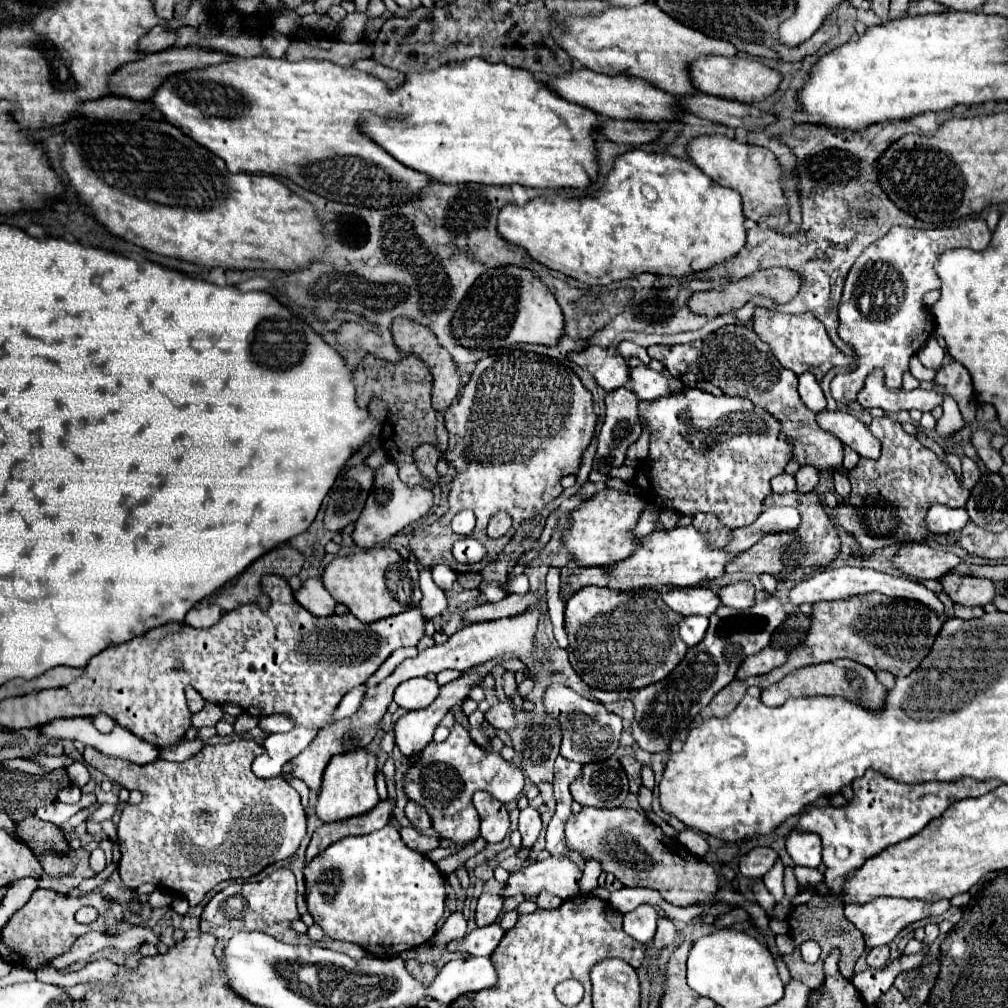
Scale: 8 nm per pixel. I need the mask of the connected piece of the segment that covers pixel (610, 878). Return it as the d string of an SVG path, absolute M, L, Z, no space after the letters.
M602 872L598 880L599 887L605 887L610 892L619 890L623 887L623 884L615 878L611 873Z

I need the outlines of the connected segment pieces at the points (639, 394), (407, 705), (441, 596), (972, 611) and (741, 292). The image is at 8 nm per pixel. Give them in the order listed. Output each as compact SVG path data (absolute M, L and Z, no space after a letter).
M644 364L630 368L630 390L638 400L656 400L660 396L672 394L668 380L660 372L654 372Z
M412 678L402 682L394 692L394 702L404 710L422 710L436 700L440 686L428 678Z
M423 568L419 572L419 586L424 592L424 598L418 606L424 618L432 620L434 616L440 616L446 610L446 594L434 583L430 568Z
M954 604L954 616L964 618L964 620L978 618L978 616L982 616L982 608L966 608L966 606L960 606L960 604Z
M766 268L766 270L754 272L754 274L738 280L738 282L728 282L724 286L708 290L708 292L694 292L690 296L688 308L700 316L720 316L720 314L728 314L728 312L742 308L754 296L766 296L766 298L774 300L776 304L786 304L798 294L798 288L800 288L800 278L792 270L788 270L788 268Z

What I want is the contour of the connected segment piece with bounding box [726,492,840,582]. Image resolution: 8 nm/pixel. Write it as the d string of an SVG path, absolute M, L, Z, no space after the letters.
M790 492L790 494L772 494L764 500L762 510L768 506L794 506L802 514L802 522L792 532L778 532L762 536L752 548L740 552L732 562L728 562L726 572L750 572L750 574L770 574L776 580L794 580L800 582L802 578L810 576L814 570L828 566L840 552L840 538L836 526L830 522L824 504L818 494L806 492Z

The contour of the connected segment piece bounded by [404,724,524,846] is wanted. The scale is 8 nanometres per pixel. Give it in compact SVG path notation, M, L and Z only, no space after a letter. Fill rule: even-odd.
M454 724L444 742L430 742L404 778L404 792L408 800L418 802L430 812L432 828L440 834L440 838L452 840L460 846L470 844L480 836L480 820L472 806L472 794L476 790L488 790L494 798L508 806L522 794L522 788L522 770L516 764L506 762L500 754L480 748L460 724Z

